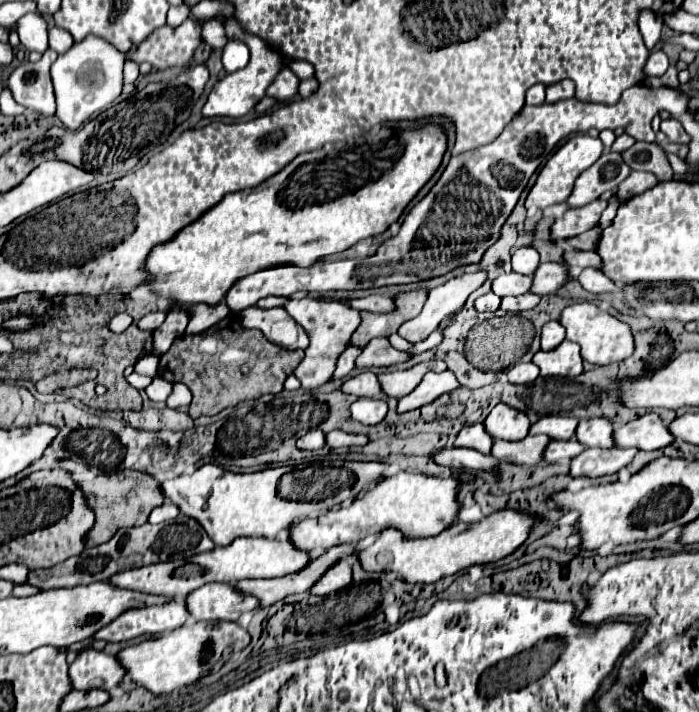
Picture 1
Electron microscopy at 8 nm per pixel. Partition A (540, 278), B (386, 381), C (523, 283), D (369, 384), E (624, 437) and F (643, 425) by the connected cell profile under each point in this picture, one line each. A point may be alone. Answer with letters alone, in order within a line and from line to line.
A
B
C
D
E F

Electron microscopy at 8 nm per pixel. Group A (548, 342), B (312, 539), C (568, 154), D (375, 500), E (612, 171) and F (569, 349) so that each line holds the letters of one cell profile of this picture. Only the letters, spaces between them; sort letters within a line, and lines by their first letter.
A
B D
C
E
F

